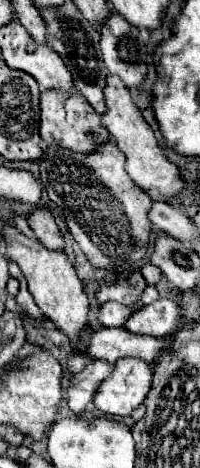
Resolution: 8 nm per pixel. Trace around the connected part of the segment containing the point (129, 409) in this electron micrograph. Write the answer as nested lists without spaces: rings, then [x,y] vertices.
[[[122,358],[116,362],[114,376],[102,382],[94,396],[98,410],[114,416],[130,416],[148,396],[152,386],[152,368],[142,360]]]

